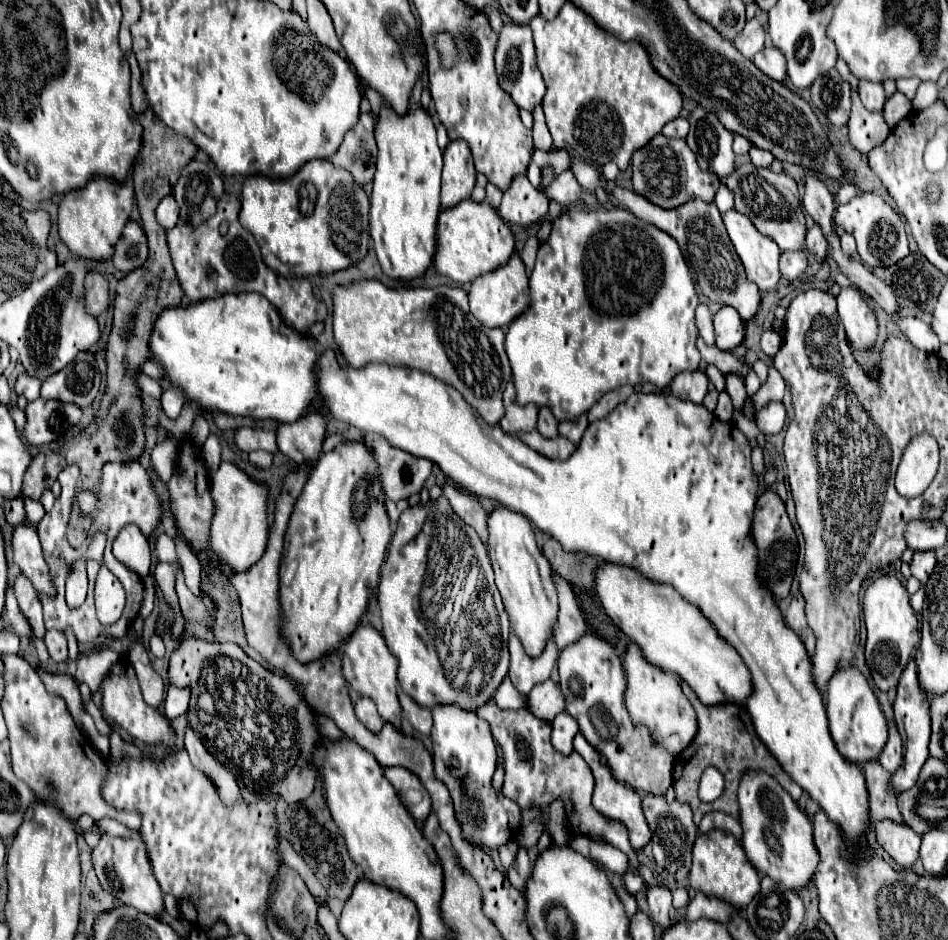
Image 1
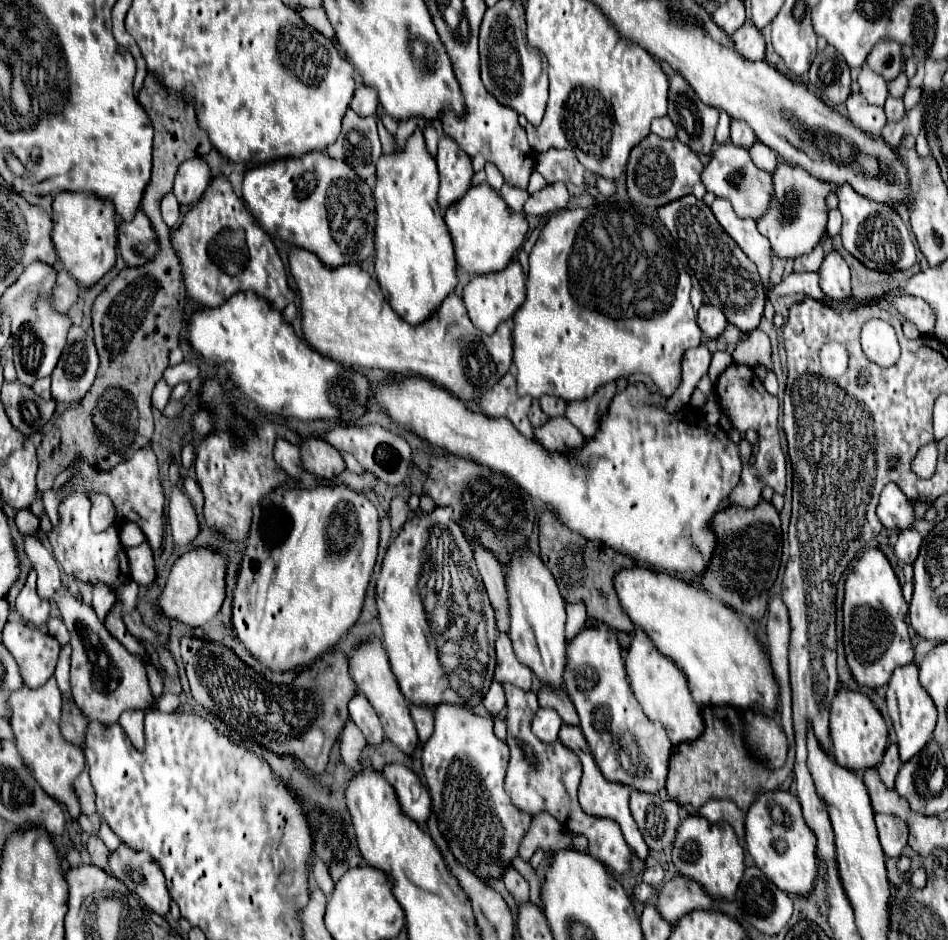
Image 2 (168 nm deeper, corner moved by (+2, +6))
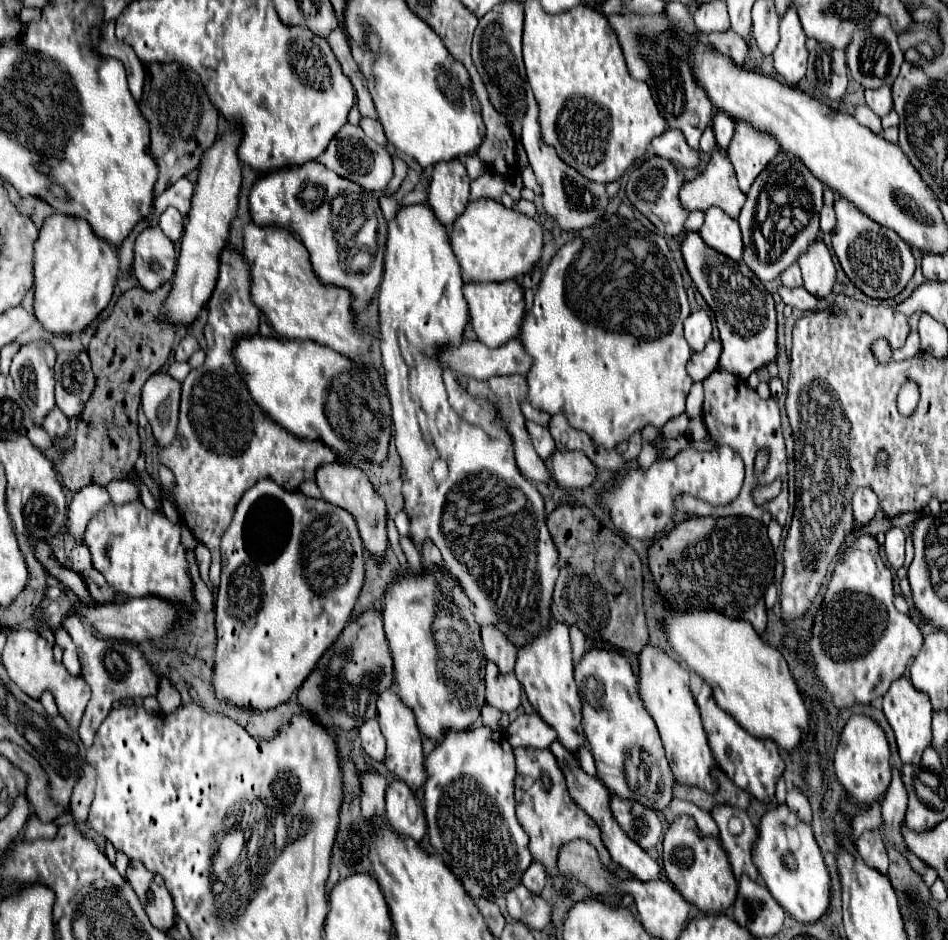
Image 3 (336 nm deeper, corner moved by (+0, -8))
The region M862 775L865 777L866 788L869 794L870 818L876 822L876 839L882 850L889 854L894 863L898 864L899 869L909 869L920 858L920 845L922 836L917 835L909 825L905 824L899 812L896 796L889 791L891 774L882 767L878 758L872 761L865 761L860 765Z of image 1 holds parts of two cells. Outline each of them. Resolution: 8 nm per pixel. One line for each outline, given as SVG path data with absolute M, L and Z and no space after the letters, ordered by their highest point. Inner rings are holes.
M878 758L860 765L869 794L870 818L874 822L891 820L903 823L896 796L889 791L891 774L882 767Z
M878 821L874 830L882 850L898 864L899 869L909 869L920 858L922 836L917 835L905 822Z

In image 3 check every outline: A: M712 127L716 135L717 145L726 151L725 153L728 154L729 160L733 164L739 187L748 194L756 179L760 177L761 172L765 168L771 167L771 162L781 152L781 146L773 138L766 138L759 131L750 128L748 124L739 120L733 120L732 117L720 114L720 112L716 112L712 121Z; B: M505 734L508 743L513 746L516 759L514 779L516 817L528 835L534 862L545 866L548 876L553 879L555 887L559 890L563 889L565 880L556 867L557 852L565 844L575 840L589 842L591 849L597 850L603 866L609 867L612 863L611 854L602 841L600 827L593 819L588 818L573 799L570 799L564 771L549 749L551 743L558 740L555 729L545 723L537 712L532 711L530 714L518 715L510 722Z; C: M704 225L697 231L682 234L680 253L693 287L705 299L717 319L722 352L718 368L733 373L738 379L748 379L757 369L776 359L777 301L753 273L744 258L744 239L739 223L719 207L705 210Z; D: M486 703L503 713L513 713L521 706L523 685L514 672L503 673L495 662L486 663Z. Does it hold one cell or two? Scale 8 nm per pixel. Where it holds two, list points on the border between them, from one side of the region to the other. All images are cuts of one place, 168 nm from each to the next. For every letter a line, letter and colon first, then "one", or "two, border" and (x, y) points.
A: two, border (735, 120), (734, 135), (727, 150)
B: two, border (513, 748), (531, 747), (548, 748)
C: two, border (699, 230), (700, 236), (711, 247), (741, 262)
D: one

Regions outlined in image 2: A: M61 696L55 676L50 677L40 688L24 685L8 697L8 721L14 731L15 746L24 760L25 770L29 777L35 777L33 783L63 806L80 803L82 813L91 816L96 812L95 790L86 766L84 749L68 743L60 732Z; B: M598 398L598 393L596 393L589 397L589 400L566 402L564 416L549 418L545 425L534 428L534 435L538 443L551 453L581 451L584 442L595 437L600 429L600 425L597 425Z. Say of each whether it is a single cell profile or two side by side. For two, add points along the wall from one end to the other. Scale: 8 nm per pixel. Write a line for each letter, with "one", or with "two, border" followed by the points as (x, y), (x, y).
A: two, border (85, 765), (83, 770), (73, 780), (73, 789), (78, 801)
B: two, border (563, 416), (575, 428), (585, 440)

